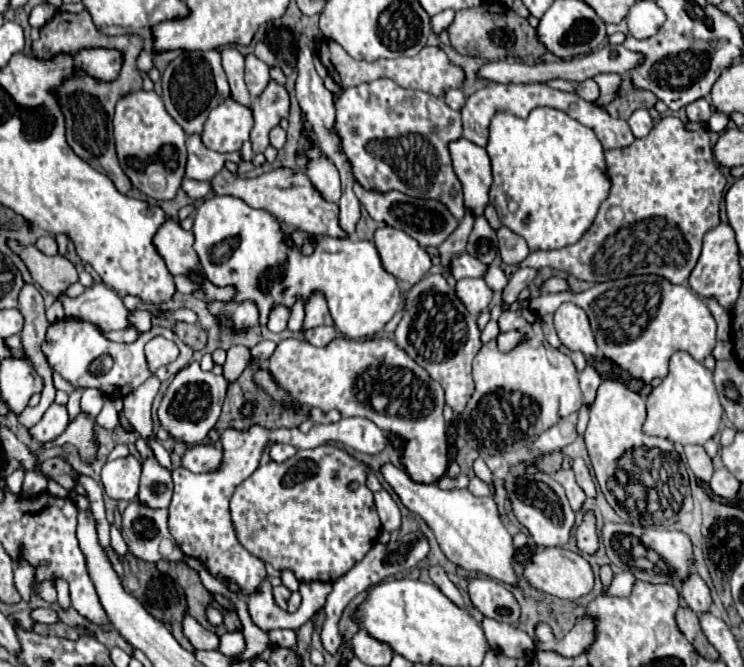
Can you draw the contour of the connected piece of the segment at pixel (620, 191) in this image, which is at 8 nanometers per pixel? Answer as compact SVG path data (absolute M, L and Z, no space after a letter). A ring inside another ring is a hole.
M662 118L654 124L646 138L638 138L620 150L606 150L606 174L612 182L610 196L600 204L590 230L586 230L576 244L560 250L530 252L520 268L550 266L588 282L606 282L634 274L656 274L672 284L684 284L698 262L704 234L720 224L718 210L726 188L726 176L712 156L708 130L700 128L696 132L688 132L684 130L684 122L680 118ZM616 208L622 210L622 218L614 222L610 212Z

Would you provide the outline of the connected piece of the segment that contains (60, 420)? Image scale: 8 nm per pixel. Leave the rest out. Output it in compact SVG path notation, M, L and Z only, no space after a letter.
M52 404L44 418L34 426L30 428L30 434L34 440L40 440L40 442L50 442L54 438L58 438L66 426L68 426L70 418L68 418L68 412L66 412L66 406L62 404Z

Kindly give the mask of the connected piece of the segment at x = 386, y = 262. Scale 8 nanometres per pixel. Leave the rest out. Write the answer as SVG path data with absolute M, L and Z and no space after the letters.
M392 226L376 230L374 246L378 248L386 272L402 282L416 284L432 268L428 252L412 236Z

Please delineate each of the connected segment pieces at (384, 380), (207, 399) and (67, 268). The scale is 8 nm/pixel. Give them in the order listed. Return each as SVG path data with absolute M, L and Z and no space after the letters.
M336 336L328 346L312 346L306 340L282 340L278 342L274 354L268 360L268 370L276 380L304 406L320 408L324 412L336 408L342 416L362 416L372 420L378 428L394 432L406 440L402 452L402 464L408 476L414 482L434 484L438 482L448 468L448 444L446 444L446 424L442 418L444 408L444 390L430 378L430 374L418 366L404 350L396 346L390 338L376 340L350 340L346 336Z
M198 362L188 364L182 368L168 386L160 406L158 406L158 420L162 428L168 430L170 438L182 442L186 446L200 444L208 432L214 428L222 410L222 376L214 372L204 372Z
M10 242L10 248L18 252L22 260L26 262L34 284L38 284L40 288L44 288L46 292L54 296L58 296L60 292L64 292L70 284L78 280L76 268L66 256L60 256L60 254L46 256L40 250L36 250L36 246L22 248L16 242Z

